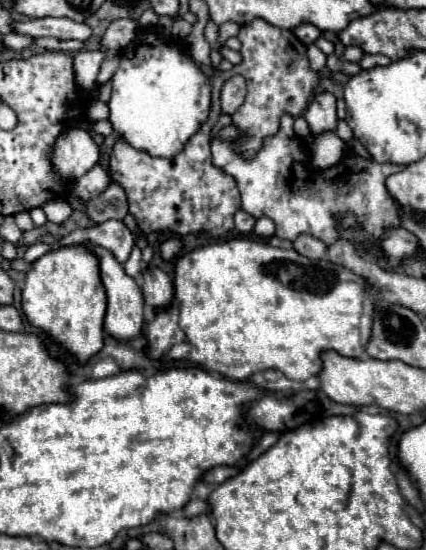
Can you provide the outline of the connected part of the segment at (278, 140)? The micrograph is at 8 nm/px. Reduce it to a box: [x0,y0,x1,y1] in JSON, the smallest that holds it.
[212,115,404,253]

